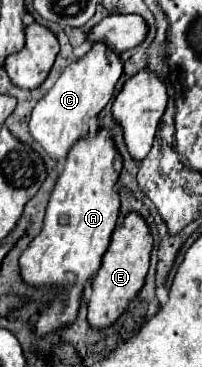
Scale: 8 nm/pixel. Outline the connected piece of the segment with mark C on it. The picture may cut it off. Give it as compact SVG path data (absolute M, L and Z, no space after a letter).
M94 42L92 48L76 62L72 62L56 80L56 84L42 96L32 110L30 134L42 144L42 148L56 160L68 156L70 146L88 134L88 120L110 102L114 86L122 76L122 60L106 42Z

